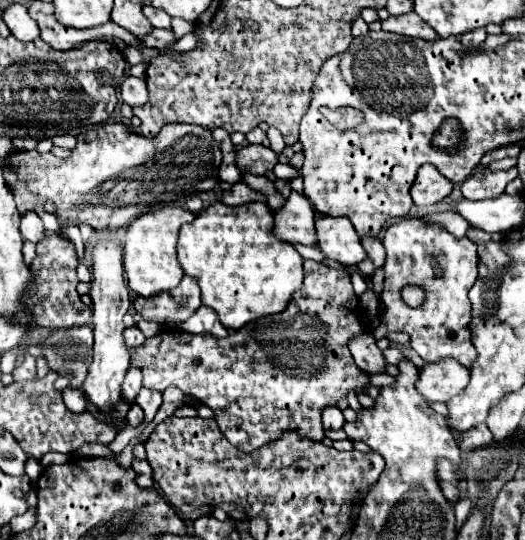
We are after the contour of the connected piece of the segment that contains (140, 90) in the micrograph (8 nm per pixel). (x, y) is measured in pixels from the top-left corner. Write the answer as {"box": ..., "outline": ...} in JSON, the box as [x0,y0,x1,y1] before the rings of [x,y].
{"box":[121,77,149,107],"outline":[[[127,77],[121,83],[121,99],[123,99],[123,103],[127,103],[131,107],[145,105],[149,99],[147,83],[143,79],[137,79],[137,77]]]}

